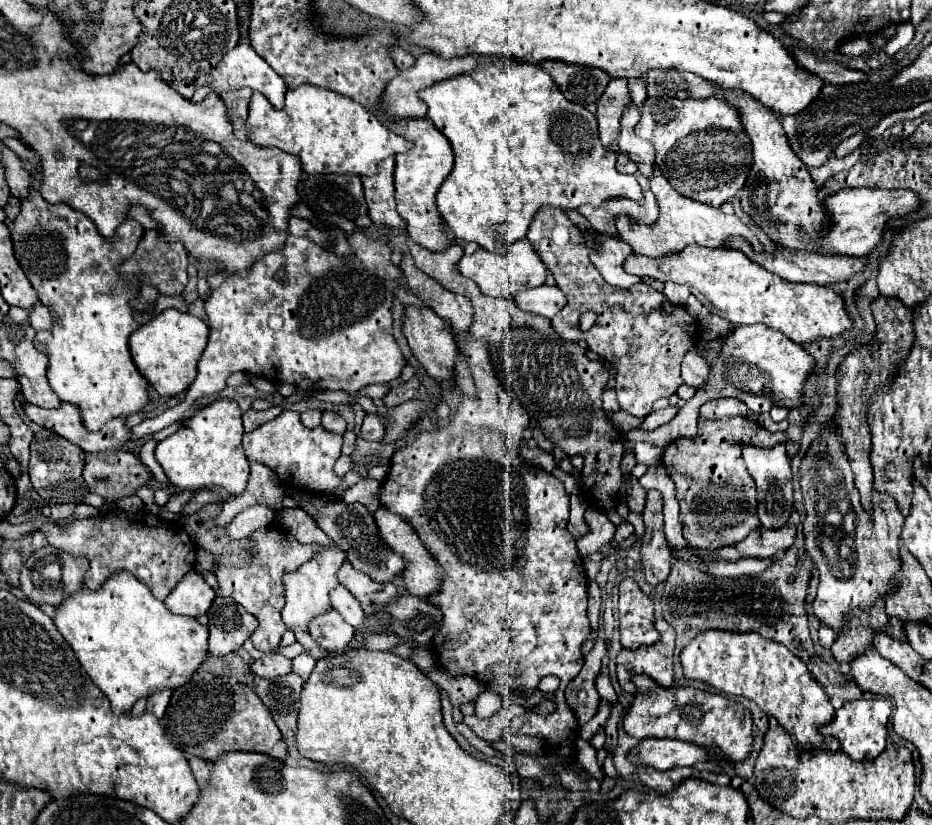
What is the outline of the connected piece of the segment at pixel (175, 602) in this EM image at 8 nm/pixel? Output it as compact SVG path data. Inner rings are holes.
M193 569L189 575L185 575L181 583L177 583L173 593L167 595L165 605L169 607L169 611L177 615L199 617L207 613L213 599L215 599L213 589L203 581L203 575Z

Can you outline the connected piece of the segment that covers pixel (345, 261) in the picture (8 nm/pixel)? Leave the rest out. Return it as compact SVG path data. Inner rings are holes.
M355 231L347 241L353 249L353 257L339 257L327 247L309 241L309 237L287 235L283 247L255 261L245 277L239 273L229 275L219 289L211 291L209 299L203 303L211 329L209 341L199 359L197 377L187 389L187 397L175 407L163 411L163 415L145 419L137 427L133 427L131 435L149 437L151 433L161 431L173 421L181 421L183 413L189 411L197 399L219 393L225 387L225 379L235 371L261 375L269 381L293 383L299 389L343 389L351 393L371 383L389 383L397 379L401 375L401 369L405 367L405 359L391 333L391 309L393 289L399 285L401 271L391 263L391 247L383 239L373 239L365 231ZM271 315L279 315L283 319L281 329L273 331L269 327Z

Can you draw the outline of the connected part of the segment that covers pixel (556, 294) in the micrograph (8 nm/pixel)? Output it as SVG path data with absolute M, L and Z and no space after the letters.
M541 285L533 291L523 291L523 293L515 295L515 305L521 311L543 315L547 319L555 317L565 307L565 303L567 303L567 299L565 299L563 291L557 287L549 287L549 285Z

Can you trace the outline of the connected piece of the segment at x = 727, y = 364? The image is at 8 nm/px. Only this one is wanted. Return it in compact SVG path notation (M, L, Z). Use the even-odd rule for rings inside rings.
M747 325L747 327L735 327L721 339L721 353L709 361L709 377L705 385L697 389L697 393L679 409L677 417L673 417L669 423L653 429L633 429L625 435L625 445L633 445L637 441L649 443L655 447L665 447L677 437L695 437L697 435L697 413L699 407L711 399L719 397L739 397L747 403L747 407L755 413L769 413L773 405L781 407L797 407L803 403L803 389L801 383L805 381L807 373L813 369L813 359L805 351L803 345L793 343L785 335L781 335L775 329L769 329L767 325Z

